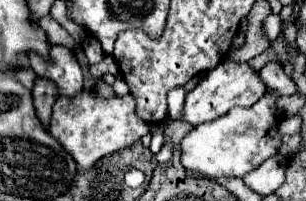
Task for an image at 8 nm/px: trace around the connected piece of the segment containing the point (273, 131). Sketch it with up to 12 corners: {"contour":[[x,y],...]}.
{"contour":[[275,99],[195,125],[183,167],[241,177],[281,143]]}

